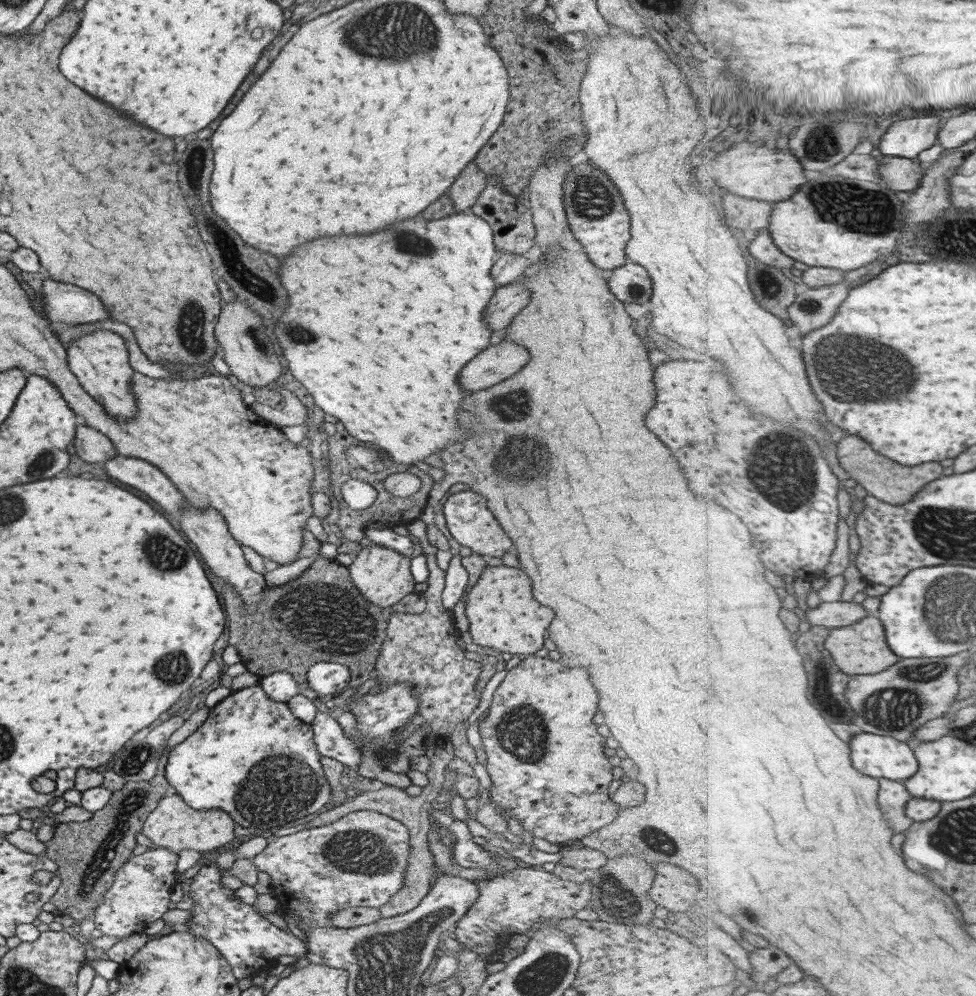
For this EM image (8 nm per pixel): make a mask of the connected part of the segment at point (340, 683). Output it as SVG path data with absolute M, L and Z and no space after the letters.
M315 662L304 670L306 685L320 696L332 696L339 690L348 691L349 670L335 662Z

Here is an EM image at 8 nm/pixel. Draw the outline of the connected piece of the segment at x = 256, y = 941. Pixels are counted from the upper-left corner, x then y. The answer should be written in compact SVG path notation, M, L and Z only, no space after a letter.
M207 852L201 853L201 856L208 857L210 861L203 863L197 874L190 878L188 898L191 898L194 904L186 924L176 926L175 930L188 930L194 936L210 942L227 961L237 980L258 974L267 967L277 971L275 959L278 956L301 956L306 953L303 941L263 919L253 910L252 905L240 902L233 896L233 890L227 890L219 884L228 869L220 871L217 863L213 861L213 856Z

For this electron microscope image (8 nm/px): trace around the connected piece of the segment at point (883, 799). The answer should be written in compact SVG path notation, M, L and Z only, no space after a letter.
M881 779L880 782L880 803L885 816L890 825L897 832L907 832L915 820L906 816L907 804L914 797L906 788L905 782L895 782L895 780Z

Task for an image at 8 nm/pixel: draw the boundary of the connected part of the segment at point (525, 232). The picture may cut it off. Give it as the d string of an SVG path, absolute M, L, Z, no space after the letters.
M489 177L484 181L484 189L479 191L475 202L470 206L471 214L485 220L492 230L492 240L497 252L522 255L535 243L534 224L531 211L519 203L516 197L507 194L496 180Z

